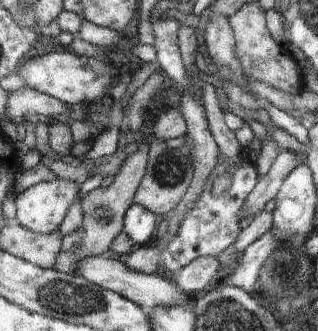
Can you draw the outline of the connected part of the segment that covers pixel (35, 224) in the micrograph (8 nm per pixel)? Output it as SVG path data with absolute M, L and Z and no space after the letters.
M57 177L31 186L16 199L16 222L42 234L57 232L80 188L77 182Z

